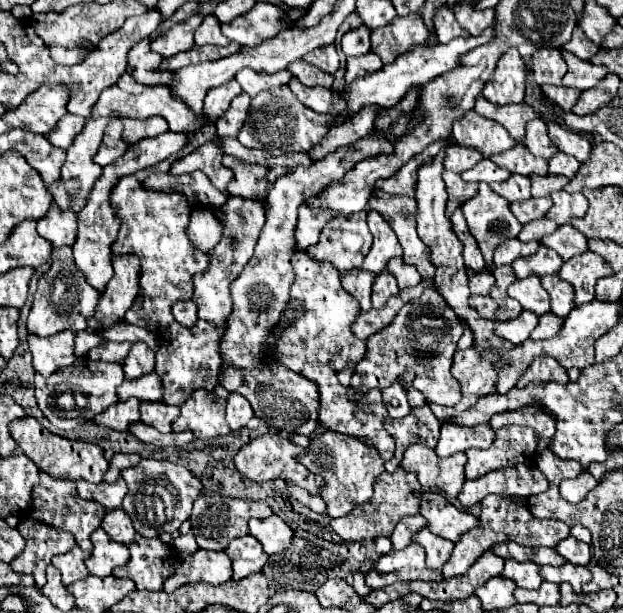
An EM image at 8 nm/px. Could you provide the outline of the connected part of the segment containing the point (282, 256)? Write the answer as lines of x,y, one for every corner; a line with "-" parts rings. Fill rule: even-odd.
356,143
354,147
344,147
334,155
326,155
326,159
320,159
310,167
296,167
290,175
278,179
278,183
270,189
268,195
270,211
266,211
266,225
262,227
254,255
240,273
240,277
232,283
234,309
228,317
228,329
224,331
220,341
220,353
226,365
246,369
246,367
258,367
258,363
264,361
266,357
264,337
274,329
286,307
286,301
290,299
290,285
294,281
290,257
296,249
294,229
298,223
298,207
302,205
302,195
306,195
306,191
318,191
322,183
332,183
342,179
346,171
350,171
354,165
356,165

